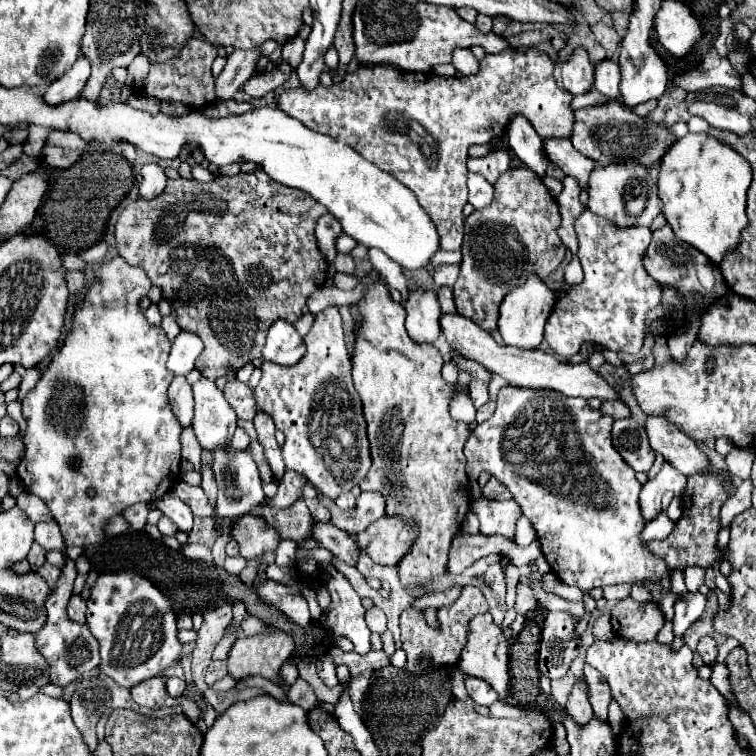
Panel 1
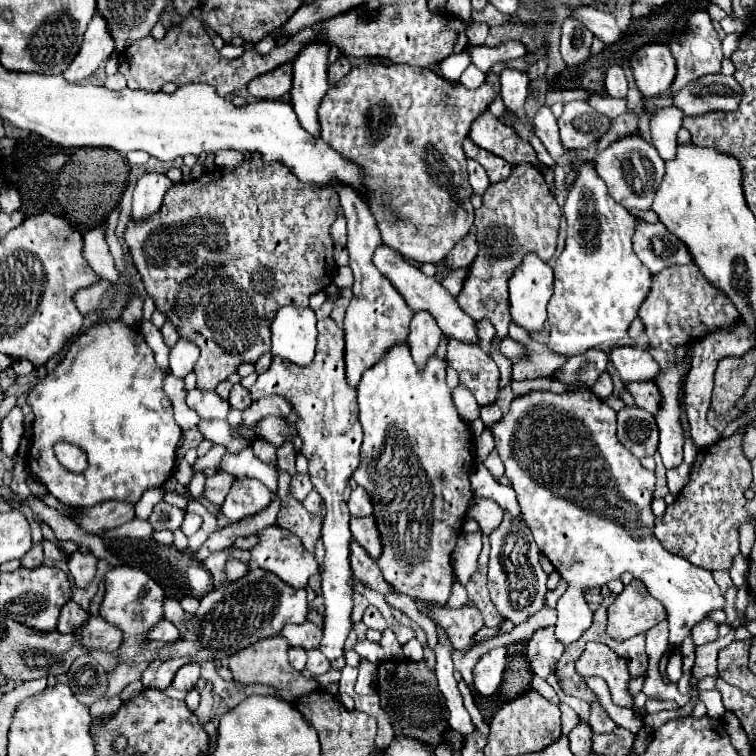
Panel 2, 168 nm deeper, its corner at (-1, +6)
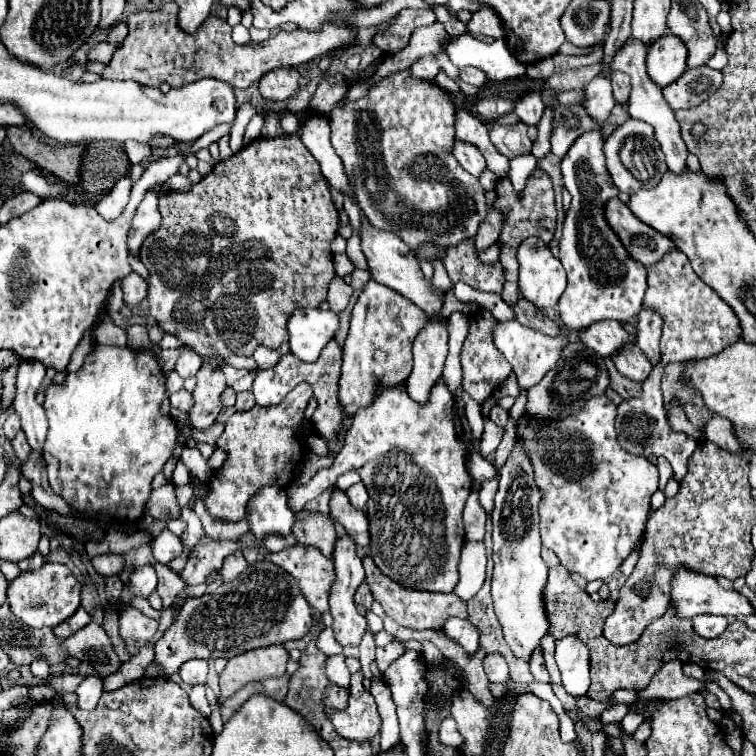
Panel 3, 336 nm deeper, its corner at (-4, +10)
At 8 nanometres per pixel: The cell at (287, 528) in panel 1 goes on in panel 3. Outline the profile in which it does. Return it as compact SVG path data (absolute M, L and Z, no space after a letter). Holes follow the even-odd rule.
M307 510L299 512L299 524L295 524L295 538L299 544L315 546L323 552L323 556L331 558L337 542L337 532L333 520L325 514L311 514Z

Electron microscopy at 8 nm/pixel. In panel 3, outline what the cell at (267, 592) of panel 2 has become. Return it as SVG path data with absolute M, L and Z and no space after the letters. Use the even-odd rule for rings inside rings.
M259 560L247 566L247 570L233 582L221 584L217 592L191 598L163 638L157 640L155 662L163 668L165 676L171 676L191 658L233 658L253 648L299 640L311 630L311 626L311 608L299 592L297 580L273 562Z

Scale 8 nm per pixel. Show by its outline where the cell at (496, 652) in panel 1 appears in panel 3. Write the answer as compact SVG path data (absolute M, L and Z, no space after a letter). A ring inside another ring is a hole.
M371 556L363 558L363 566L365 566L365 580L373 592L373 598L383 606L385 614L389 618L393 618L397 624L407 626L407 628L415 628L415 630L425 630L425 628L441 628L443 622L449 616L459 616L465 618L467 616L467 604L451 594L439 594L439 592L419 592L419 590L411 590L411 588L403 588L401 584L395 584L391 578L387 578L371 560Z

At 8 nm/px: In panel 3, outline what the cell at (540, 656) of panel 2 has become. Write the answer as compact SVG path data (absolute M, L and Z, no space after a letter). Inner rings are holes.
M535 652L535 656L530 660L530 671L537 682L551 684L551 678L549 678L547 668L543 664L543 652Z

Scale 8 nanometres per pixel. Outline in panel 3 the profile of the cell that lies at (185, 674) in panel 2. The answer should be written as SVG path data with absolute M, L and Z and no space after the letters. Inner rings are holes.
M187 660L179 668L179 676L189 686L205 684L205 680L207 680L207 662L205 660Z

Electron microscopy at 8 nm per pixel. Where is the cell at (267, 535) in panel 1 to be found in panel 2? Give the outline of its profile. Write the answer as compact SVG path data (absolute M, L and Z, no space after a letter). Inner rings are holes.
M268 526L256 534L258 544L250 550L252 564L274 572L286 584L304 588L306 580L318 572L314 554L306 552L300 540L278 526Z

